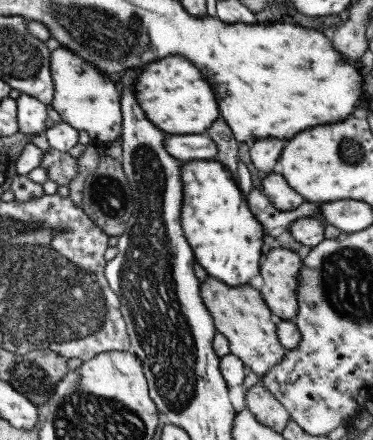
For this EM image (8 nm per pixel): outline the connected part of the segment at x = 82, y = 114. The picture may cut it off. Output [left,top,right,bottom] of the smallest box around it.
[49,47,121,147]

